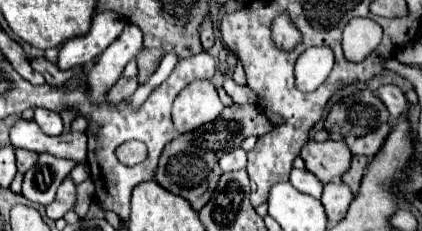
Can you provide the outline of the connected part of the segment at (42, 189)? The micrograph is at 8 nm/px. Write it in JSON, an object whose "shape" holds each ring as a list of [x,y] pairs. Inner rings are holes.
{"shape":[[[42,153],[38,163],[24,175],[22,195],[34,203],[42,203],[42,205],[52,203],[58,185],[72,171],[74,165],[76,161],[58,159],[54,155]]]}

